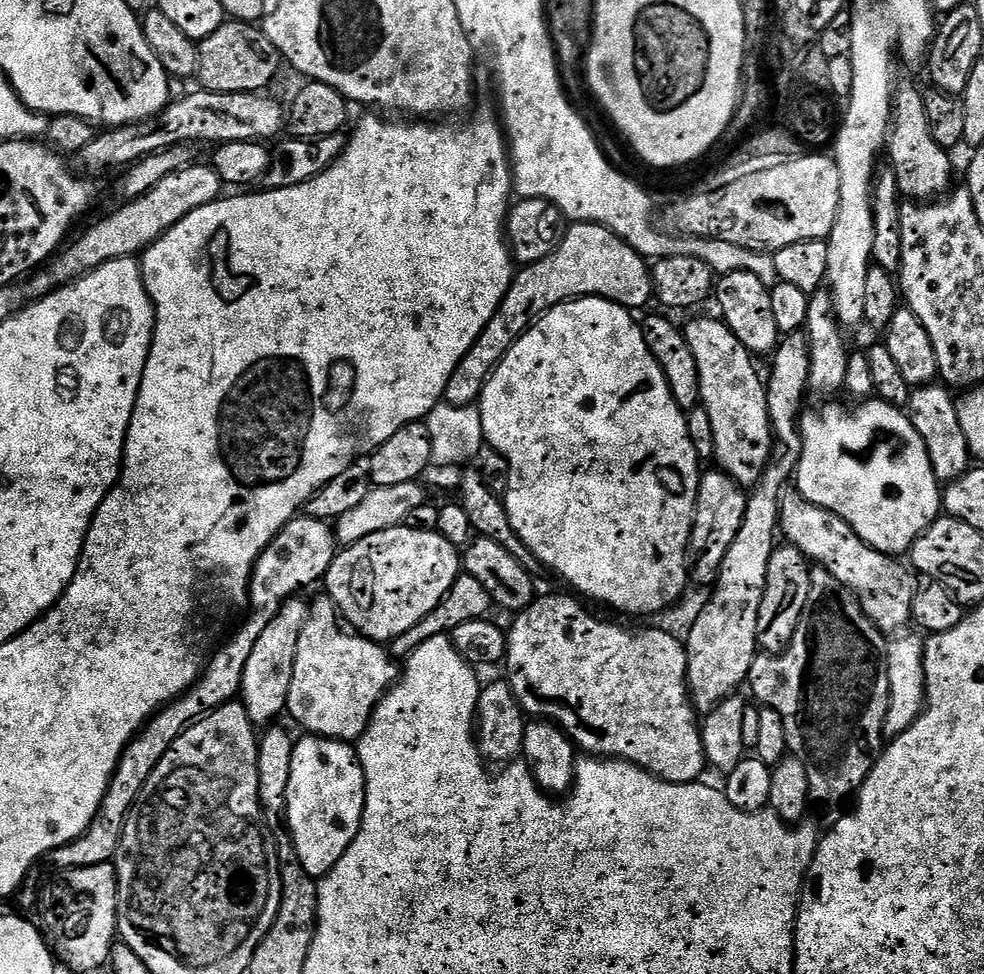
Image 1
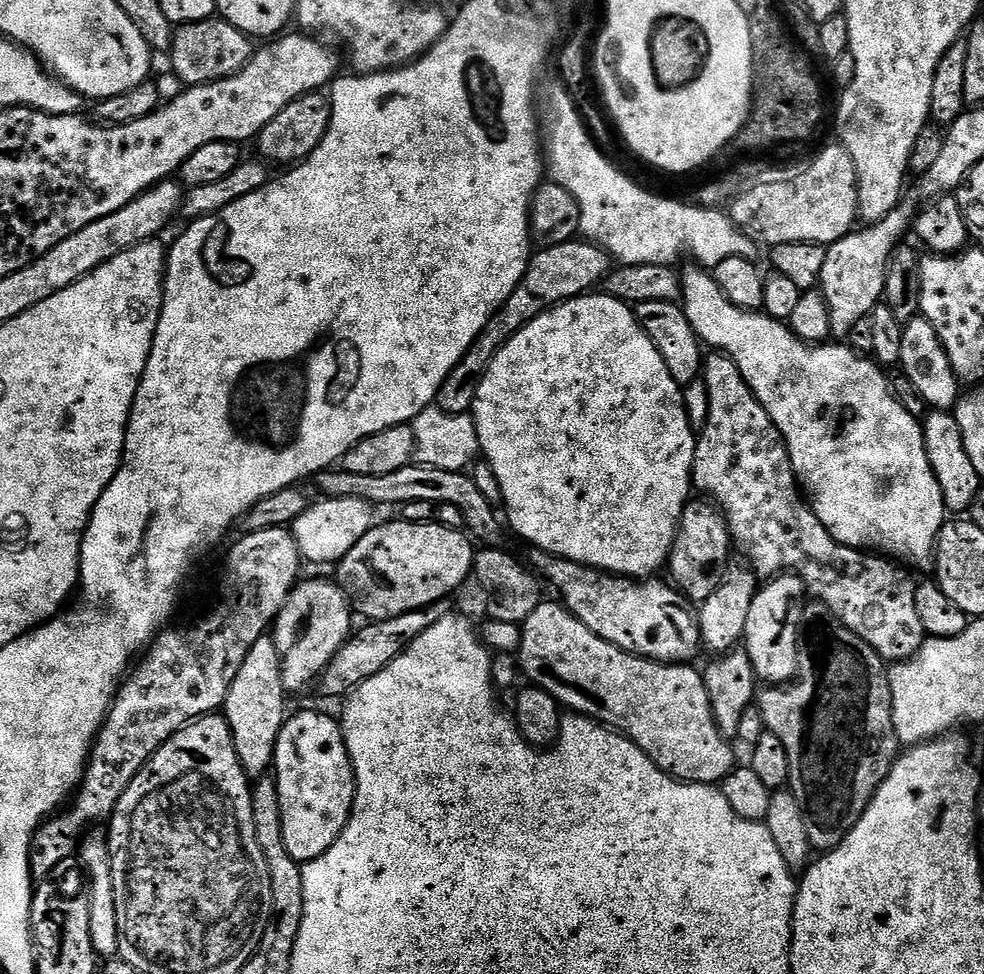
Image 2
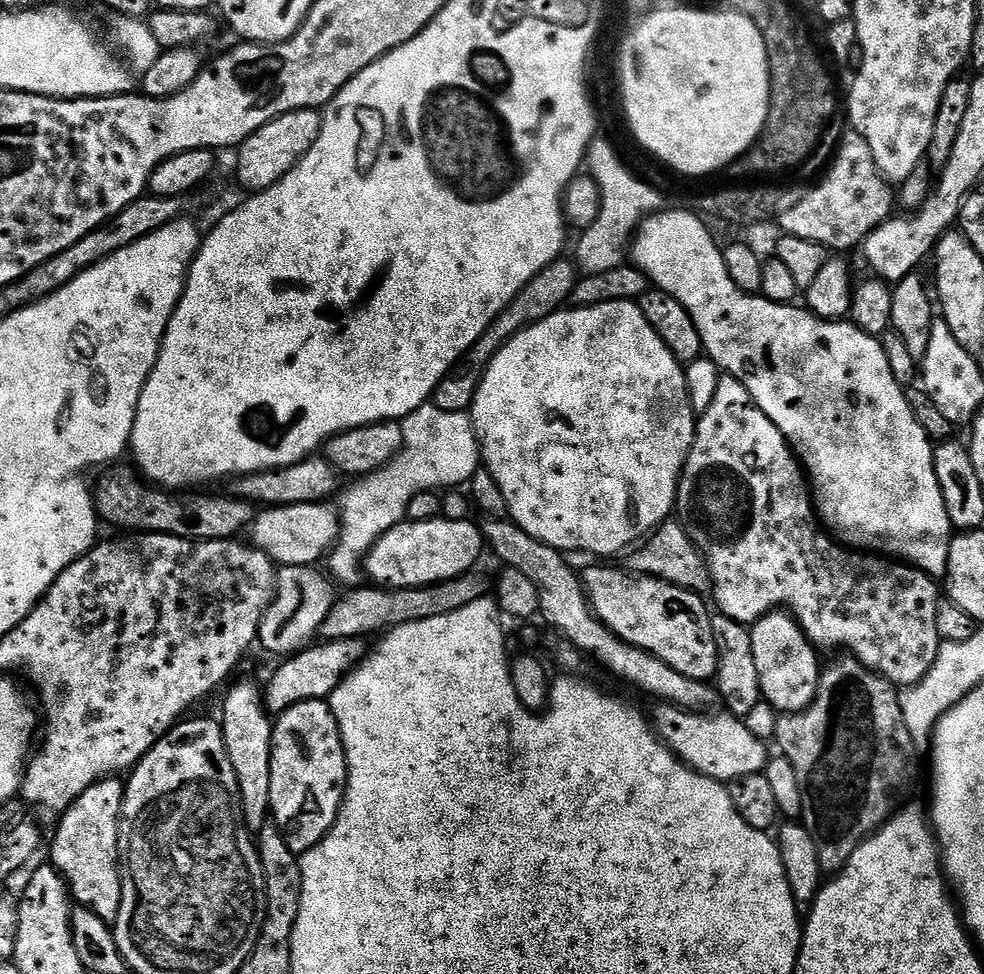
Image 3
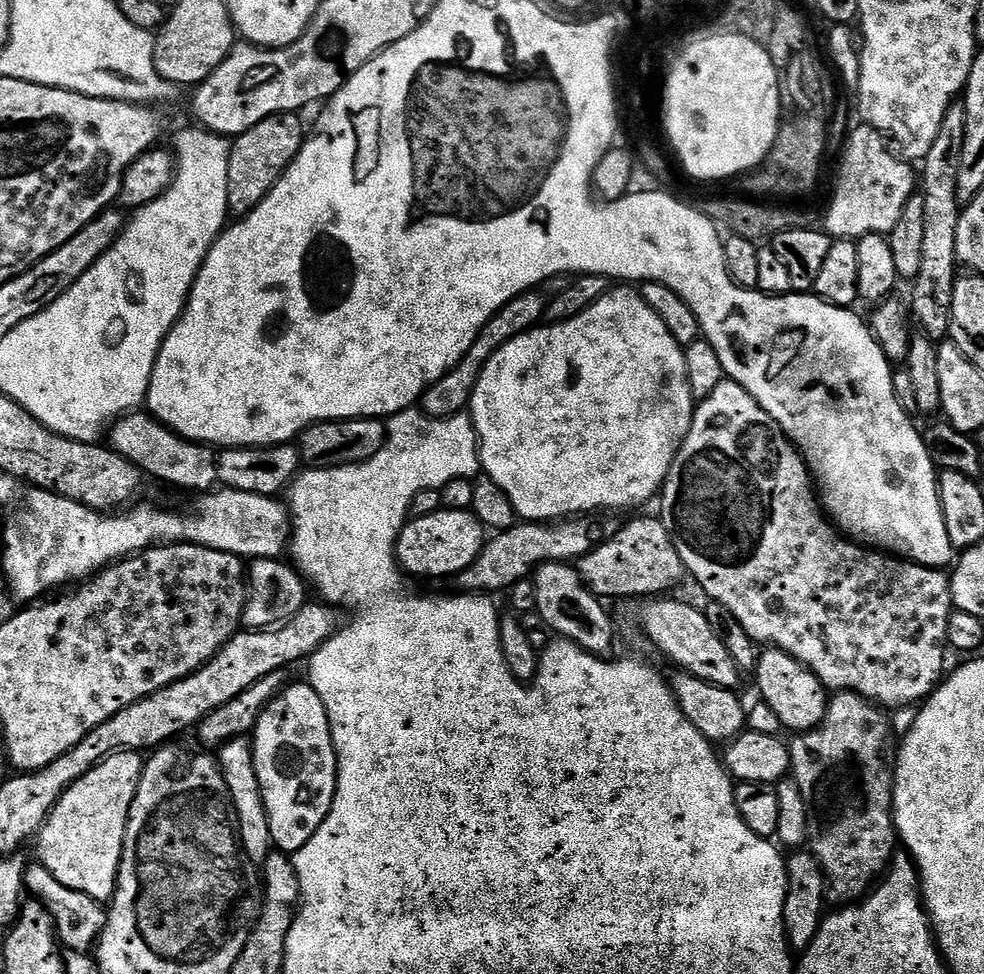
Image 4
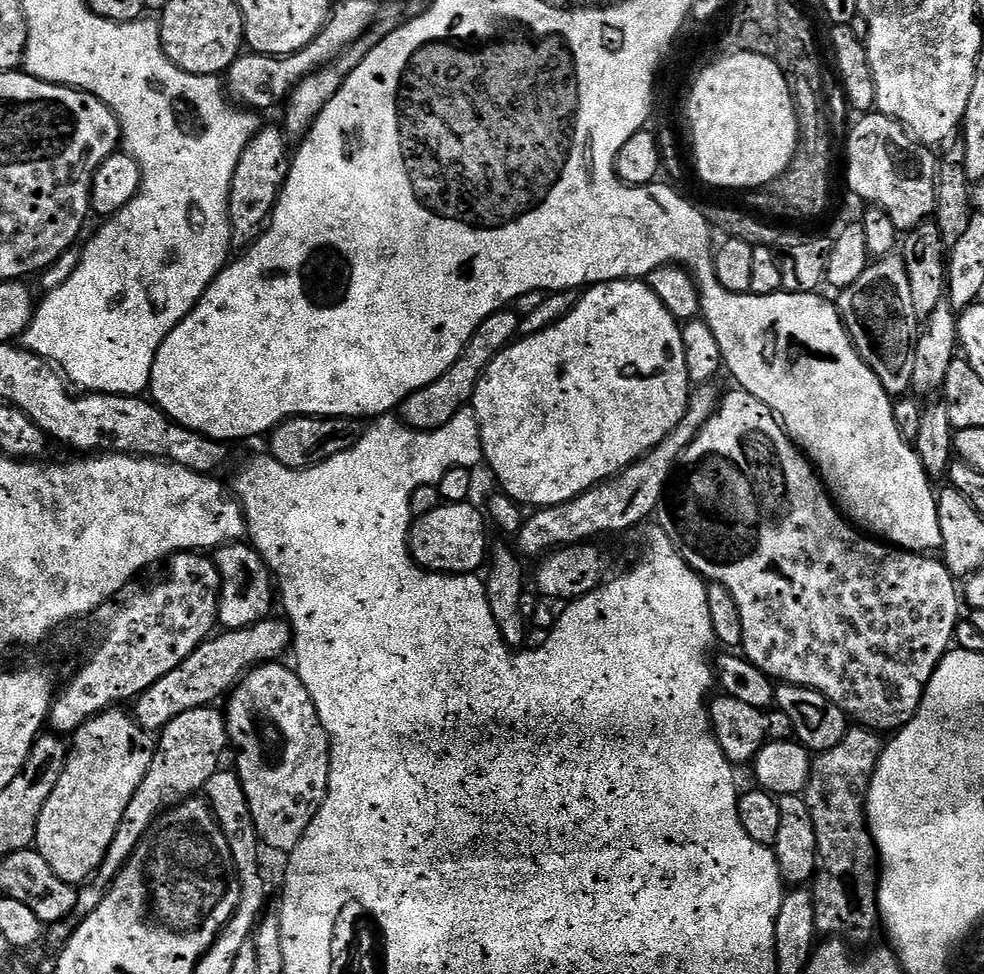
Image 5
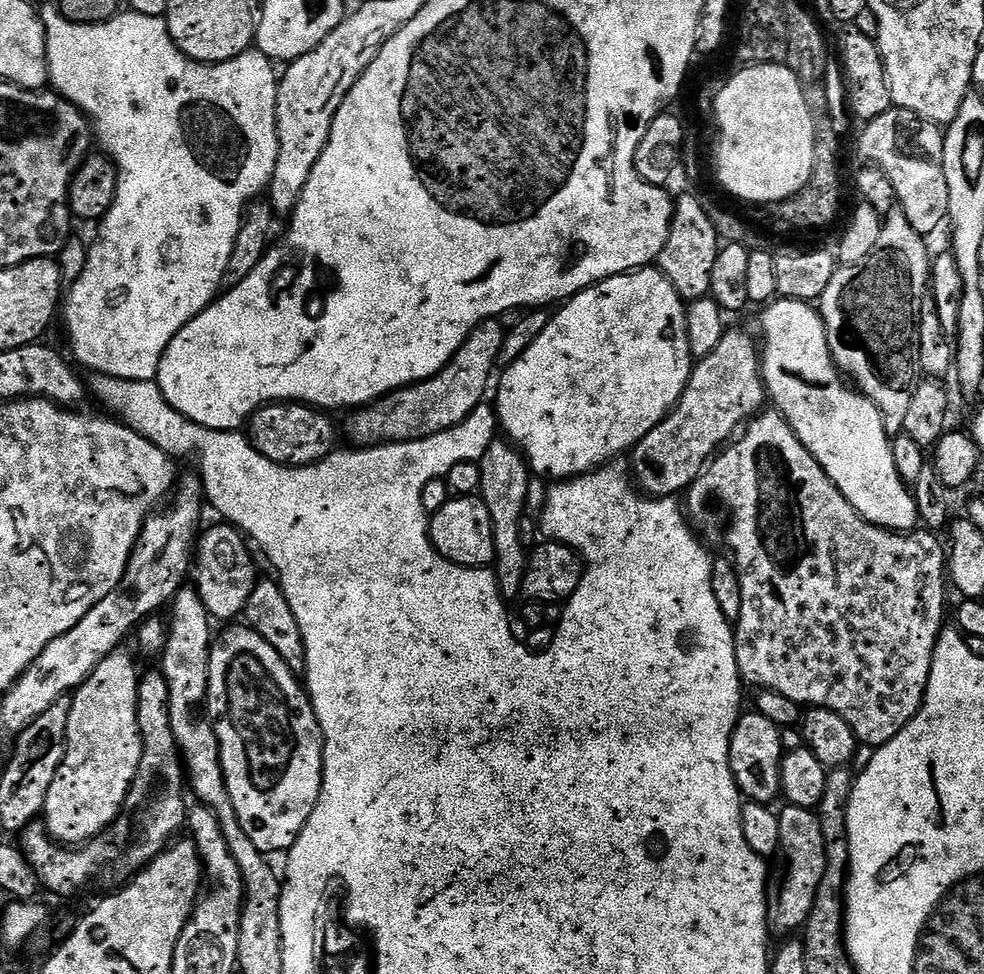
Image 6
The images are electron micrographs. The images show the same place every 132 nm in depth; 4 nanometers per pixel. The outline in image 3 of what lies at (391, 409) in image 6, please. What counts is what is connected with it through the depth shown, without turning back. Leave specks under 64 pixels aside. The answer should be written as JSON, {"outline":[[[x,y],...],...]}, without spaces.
{"outline":[[[561,258],[546,266],[530,283],[525,284],[524,289],[490,322],[490,326],[478,338],[478,342],[474,342],[474,346],[469,348],[456,361],[456,365],[440,379],[430,397],[432,405],[438,410],[468,412],[474,402],[474,394],[478,390],[480,379],[484,376],[496,351],[528,325],[561,311],[571,301],[577,279],[578,269],[575,263],[571,259]]]}

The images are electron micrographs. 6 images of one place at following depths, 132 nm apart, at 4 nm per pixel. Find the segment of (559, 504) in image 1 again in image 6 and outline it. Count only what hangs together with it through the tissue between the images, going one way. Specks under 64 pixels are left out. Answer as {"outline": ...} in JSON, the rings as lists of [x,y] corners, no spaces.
{"outline":[[[649,266],[646,268],[638,268],[634,272],[623,272],[621,276],[608,276],[605,280],[600,281],[599,284],[591,284],[589,288],[583,288],[581,292],[576,293],[576,295],[571,297],[571,299],[569,299],[561,308],[564,309],[562,309],[557,316],[555,313],[555,315],[549,319],[546,330],[542,330],[542,334],[538,334],[538,338],[534,338],[534,342],[530,342],[530,346],[516,359],[516,361],[513,362],[513,364],[509,364],[503,369],[504,373],[500,376],[500,385],[496,388],[496,400],[494,399],[499,431],[503,433],[513,445],[515,445],[520,455],[524,457],[529,469],[531,469],[535,475],[537,472],[538,475],[545,476],[545,478],[548,479],[548,482],[571,480],[572,477],[581,476],[583,472],[591,472],[607,462],[613,461],[615,458],[620,458],[620,455],[622,455],[624,451],[625,455],[629,450],[635,448],[636,443],[642,438],[646,438],[646,434],[650,434],[650,430],[654,430],[658,427],[660,423],[664,421],[665,416],[672,411],[672,407],[674,407],[680,400],[680,395],[686,390],[688,379],[690,378],[690,374],[694,367],[694,357],[690,350],[690,342],[687,341],[687,314],[685,312],[685,301],[681,300],[680,295],[674,290],[674,286],[670,286],[670,282],[663,276],[663,274],[661,274],[659,267]]]}

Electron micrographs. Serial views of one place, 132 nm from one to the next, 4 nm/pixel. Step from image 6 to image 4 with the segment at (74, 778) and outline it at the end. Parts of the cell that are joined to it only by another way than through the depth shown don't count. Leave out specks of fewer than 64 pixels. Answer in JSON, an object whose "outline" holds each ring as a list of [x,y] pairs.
{"outline":[[[115,752],[113,756],[107,756],[101,760],[98,766],[94,766],[86,774],[82,774],[82,778],[78,778],[78,782],[74,782],[62,794],[62,798],[54,806],[54,810],[48,816],[47,822],[38,833],[38,841],[40,840],[40,856],[39,863],[46,866],[46,870],[50,870],[50,874],[54,874],[54,878],[58,878],[58,882],[62,882],[62,886],[66,886],[70,890],[78,890],[78,894],[86,894],[90,898],[94,898],[97,902],[111,901],[116,894],[116,879],[120,873],[120,859],[122,858],[122,850],[124,849],[124,835],[126,834],[126,826],[128,825],[128,815],[130,814],[130,806],[134,802],[134,794],[140,785],[140,779],[144,773],[145,757],[139,752]]]}

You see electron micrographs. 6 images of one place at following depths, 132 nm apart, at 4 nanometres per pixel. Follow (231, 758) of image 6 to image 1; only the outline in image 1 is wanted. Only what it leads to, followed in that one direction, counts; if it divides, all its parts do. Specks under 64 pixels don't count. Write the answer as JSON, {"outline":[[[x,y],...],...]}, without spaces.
{"outline":[[[311,734],[301,737],[292,746],[286,823],[306,874],[323,878],[360,833],[364,817],[364,771],[351,743]]]}

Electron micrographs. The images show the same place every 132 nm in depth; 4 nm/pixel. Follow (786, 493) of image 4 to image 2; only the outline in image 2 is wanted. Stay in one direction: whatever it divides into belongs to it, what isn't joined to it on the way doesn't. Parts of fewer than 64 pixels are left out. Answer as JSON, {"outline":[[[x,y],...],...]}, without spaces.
{"outline":[[[709,355],[704,362],[702,379],[709,392],[709,418],[698,432],[692,482],[723,512],[735,547],[744,551],[743,559],[750,565],[751,571],[760,578],[781,574],[799,576],[807,595],[828,607],[841,622],[850,626],[850,630],[854,630],[854,634],[858,634],[858,638],[874,646],[885,662],[910,659],[923,646],[926,633],[914,602],[916,584],[907,576],[909,573],[899,563],[883,555],[848,548],[829,534],[798,487],[796,471],[792,468],[792,459],[780,431],[729,356]]]}

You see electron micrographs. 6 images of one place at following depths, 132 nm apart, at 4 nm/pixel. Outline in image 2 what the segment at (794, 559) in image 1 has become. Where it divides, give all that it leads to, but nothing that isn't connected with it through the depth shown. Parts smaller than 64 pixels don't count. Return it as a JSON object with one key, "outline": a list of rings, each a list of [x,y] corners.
{"outline":[[[781,574],[773,576],[759,589],[750,602],[746,630],[742,641],[757,677],[765,685],[783,686],[795,681],[800,671],[800,623],[806,603],[806,589],[799,576]]]}

